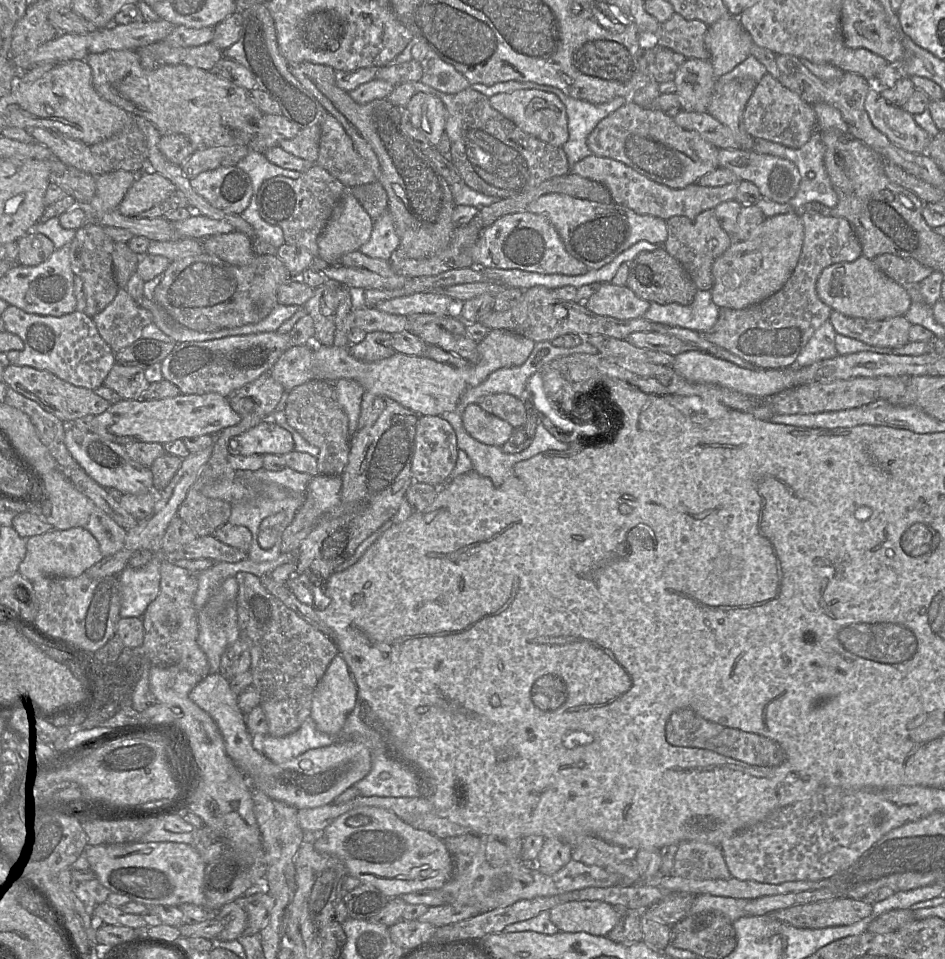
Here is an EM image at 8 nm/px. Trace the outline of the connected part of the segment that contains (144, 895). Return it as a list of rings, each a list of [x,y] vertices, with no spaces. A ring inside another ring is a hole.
[[[132,842],[124,844],[101,844],[88,846],[85,856],[97,880],[111,893],[129,897],[133,902],[147,906],[182,904],[205,905],[204,872],[207,863],[191,845],[177,842]]]

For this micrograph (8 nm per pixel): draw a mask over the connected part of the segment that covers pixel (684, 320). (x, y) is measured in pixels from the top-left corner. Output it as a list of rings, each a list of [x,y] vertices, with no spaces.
[[[698,290],[689,305],[650,302],[643,317],[654,323],[706,332],[715,325],[719,313],[719,307],[712,300],[711,290]]]

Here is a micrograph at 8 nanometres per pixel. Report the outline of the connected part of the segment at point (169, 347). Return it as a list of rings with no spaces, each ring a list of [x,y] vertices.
[[[140,338],[131,345],[115,353],[116,363],[138,366],[143,369],[162,362],[176,346],[177,342],[162,342],[151,338]]]

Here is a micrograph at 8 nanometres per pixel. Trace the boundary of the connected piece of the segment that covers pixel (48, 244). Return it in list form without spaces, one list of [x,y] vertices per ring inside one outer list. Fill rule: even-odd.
[[[27,233],[17,242],[17,263],[21,266],[37,266],[49,259],[55,247],[52,241],[39,233]]]

